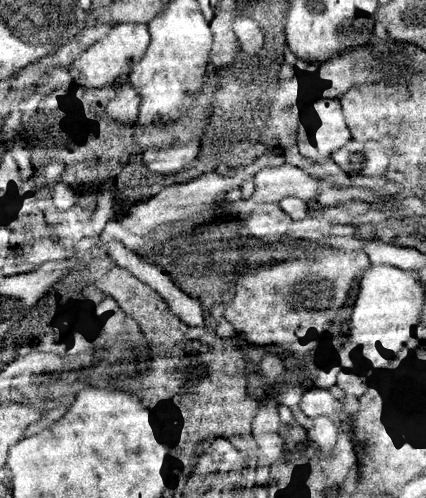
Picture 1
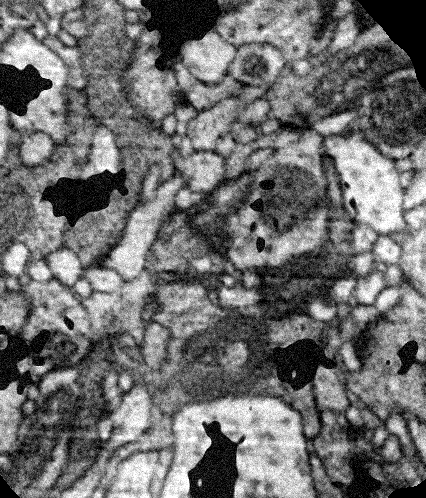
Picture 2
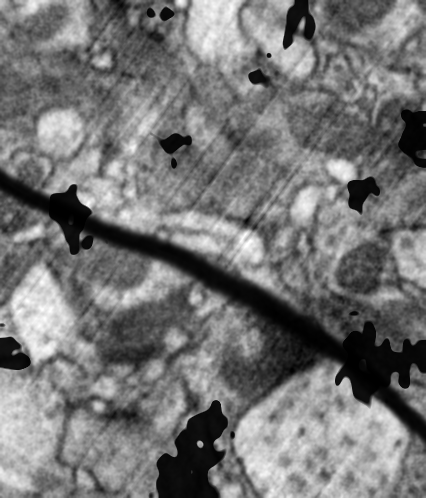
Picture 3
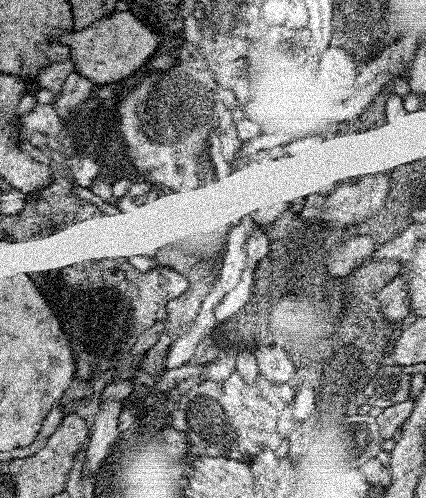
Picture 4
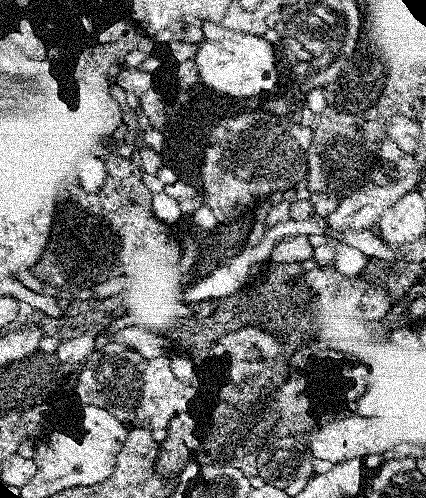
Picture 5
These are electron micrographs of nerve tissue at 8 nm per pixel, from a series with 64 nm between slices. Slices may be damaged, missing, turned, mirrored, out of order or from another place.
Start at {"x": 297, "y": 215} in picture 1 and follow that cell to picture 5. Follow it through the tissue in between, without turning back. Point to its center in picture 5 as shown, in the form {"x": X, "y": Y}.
{"x": 298, "y": 210}

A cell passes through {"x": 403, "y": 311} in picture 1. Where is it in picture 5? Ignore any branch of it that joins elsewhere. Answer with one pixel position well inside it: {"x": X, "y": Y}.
{"x": 241, "y": 64}

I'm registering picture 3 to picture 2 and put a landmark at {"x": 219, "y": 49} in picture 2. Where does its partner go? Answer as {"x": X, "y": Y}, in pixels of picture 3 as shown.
{"x": 45, "y": 138}

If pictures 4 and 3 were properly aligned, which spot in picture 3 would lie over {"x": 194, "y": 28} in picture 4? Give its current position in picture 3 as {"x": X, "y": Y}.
{"x": 33, "y": 231}

